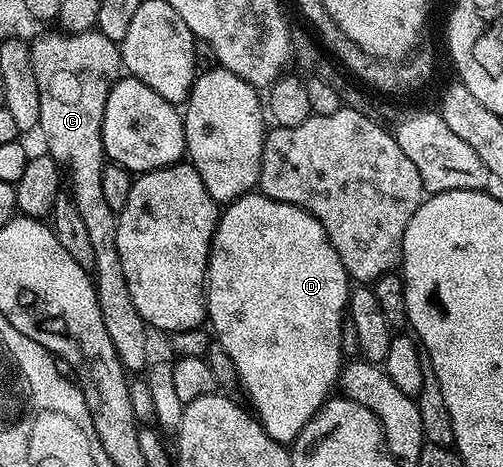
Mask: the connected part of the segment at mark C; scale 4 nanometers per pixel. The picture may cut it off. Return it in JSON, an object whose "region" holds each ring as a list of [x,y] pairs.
{"region":[[[96,28],[79,34],[57,33],[42,34],[29,43],[32,72],[36,74],[40,92],[38,130],[46,141],[45,153],[60,167],[65,185],[70,185],[68,197],[80,214],[80,220],[84,220],[84,228],[88,228],[94,257],[94,291],[100,304],[100,316],[104,316],[104,328],[108,328],[108,336],[112,336],[112,344],[127,371],[142,372],[148,366],[148,327],[140,312],[136,312],[136,304],[132,304],[132,292],[128,292],[128,280],[124,280],[124,267],[120,265],[120,252],[116,248],[118,215],[108,208],[100,185],[104,165],[104,108],[108,104],[108,92],[124,70],[122,51],[119,43],[108,40],[108,36]]]}

